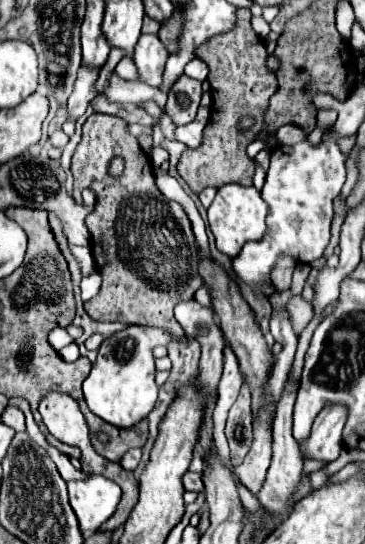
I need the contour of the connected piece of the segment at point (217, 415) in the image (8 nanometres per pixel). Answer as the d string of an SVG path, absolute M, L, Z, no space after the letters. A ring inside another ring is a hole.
M226 345L224 347L224 375L222 375L222 381L220 381L220 395L218 395L216 407L212 411L212 420L214 444L219 456L225 461L226 467L232 471L232 475L234 475L234 467L232 467L232 461L230 460L230 449L224 428L228 409L236 401L242 381L244 381L244 375L240 371L238 359L236 359L232 347Z

